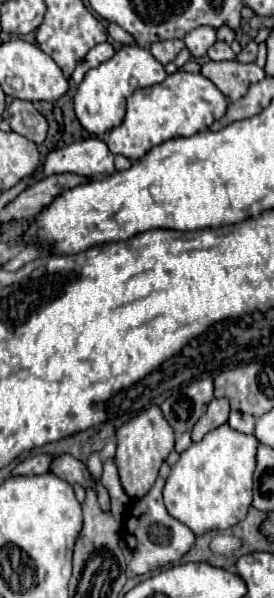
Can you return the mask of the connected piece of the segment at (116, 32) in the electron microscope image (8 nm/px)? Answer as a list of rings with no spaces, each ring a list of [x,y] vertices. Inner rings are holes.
[[[110,24],[110,28],[107,29],[107,32],[114,40],[116,40],[116,42],[122,42],[122,44],[134,44],[132,34],[128,34],[126,30],[122,30],[122,28],[116,26],[116,24]]]

